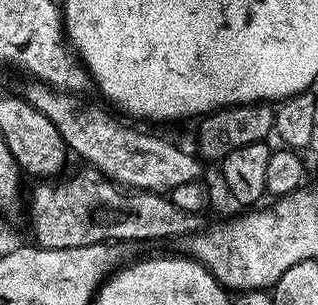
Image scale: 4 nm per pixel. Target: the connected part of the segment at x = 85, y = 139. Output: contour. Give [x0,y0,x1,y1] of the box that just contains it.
[24,84,203,194]

